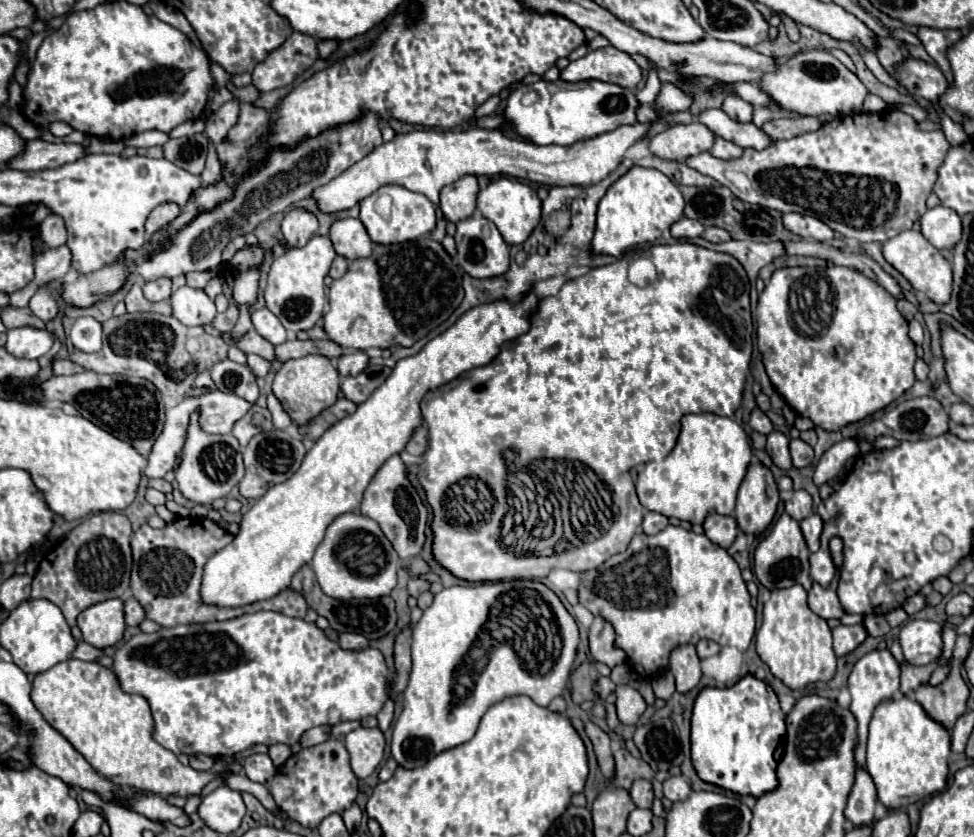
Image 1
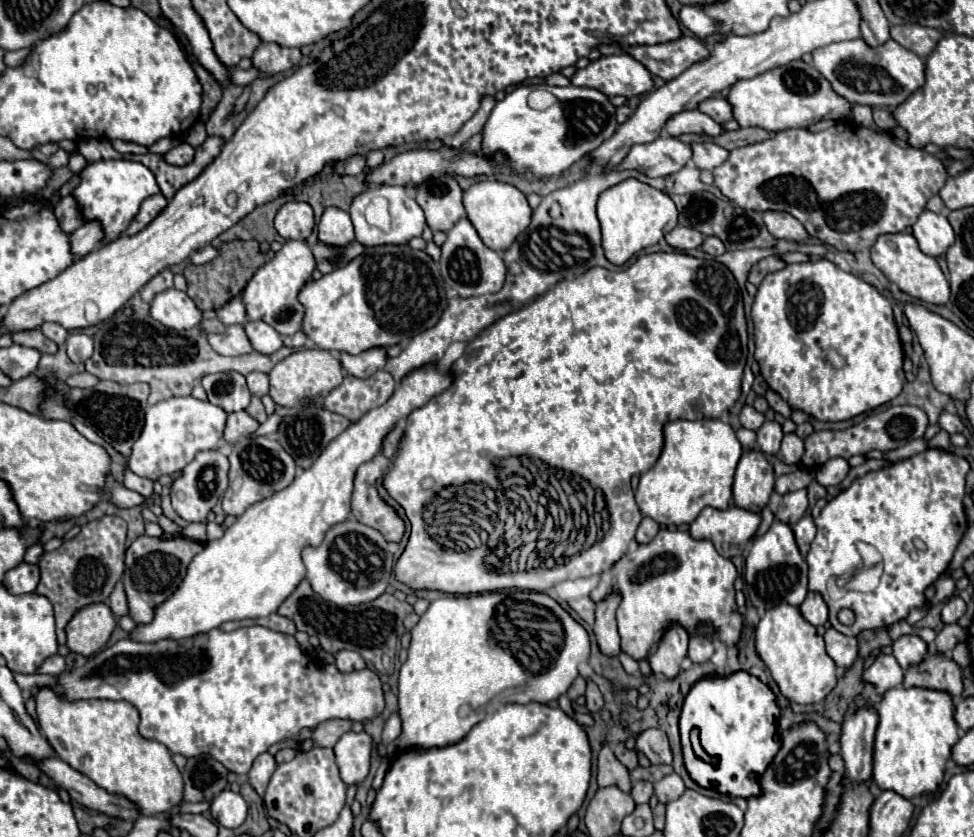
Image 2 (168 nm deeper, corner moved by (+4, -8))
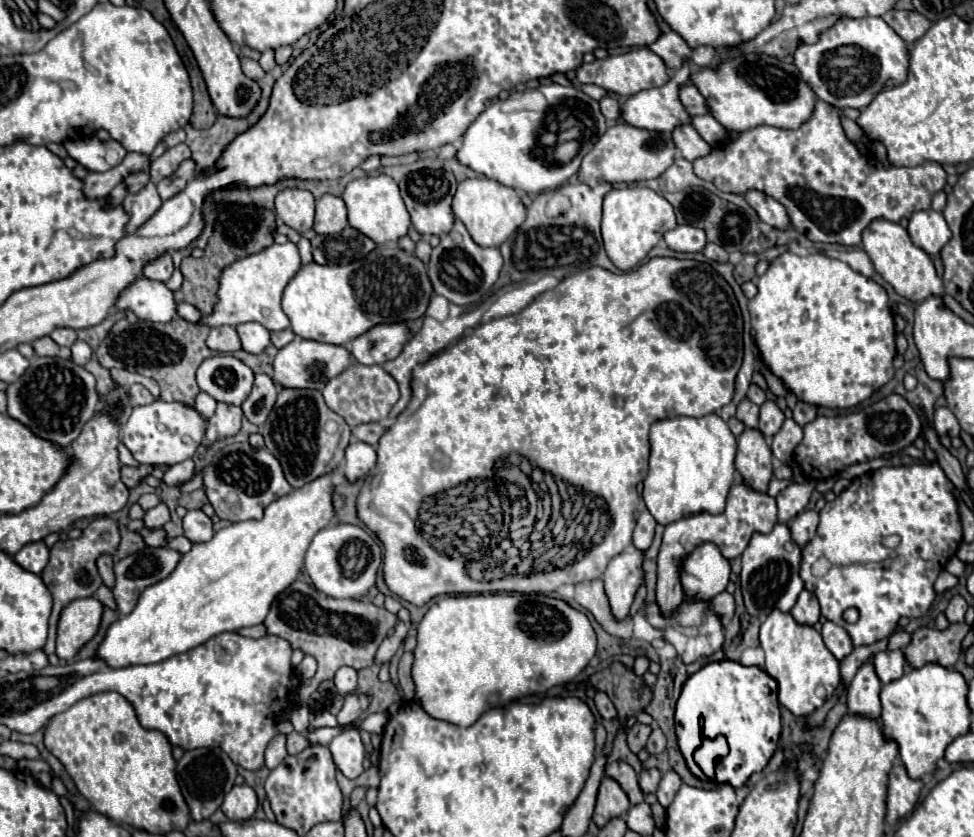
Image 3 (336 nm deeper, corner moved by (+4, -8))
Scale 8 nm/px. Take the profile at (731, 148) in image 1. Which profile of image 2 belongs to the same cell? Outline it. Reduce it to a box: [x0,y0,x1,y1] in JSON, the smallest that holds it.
[692,143,728,169]

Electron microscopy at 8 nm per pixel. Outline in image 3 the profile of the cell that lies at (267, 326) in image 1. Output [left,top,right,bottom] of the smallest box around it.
[236,323,270,355]

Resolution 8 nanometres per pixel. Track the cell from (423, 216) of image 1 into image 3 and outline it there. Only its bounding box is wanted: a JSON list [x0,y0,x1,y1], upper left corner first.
[342,175,412,243]

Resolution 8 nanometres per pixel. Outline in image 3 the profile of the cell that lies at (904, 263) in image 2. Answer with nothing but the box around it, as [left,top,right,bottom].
[862,219,944,303]

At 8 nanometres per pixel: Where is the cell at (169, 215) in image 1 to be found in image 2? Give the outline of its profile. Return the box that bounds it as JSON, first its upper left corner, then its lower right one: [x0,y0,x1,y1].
[124,193,168,235]

